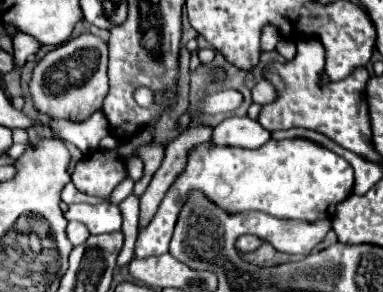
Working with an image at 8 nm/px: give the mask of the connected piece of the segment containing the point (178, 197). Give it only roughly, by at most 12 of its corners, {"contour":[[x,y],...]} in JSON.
{"contour":[[306,138],[258,150],[208,140],[158,212],[134,258],[168,252],[184,196],[228,214],[332,220],[352,166]]}

